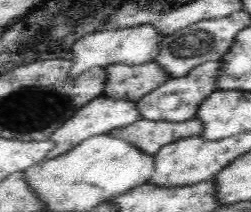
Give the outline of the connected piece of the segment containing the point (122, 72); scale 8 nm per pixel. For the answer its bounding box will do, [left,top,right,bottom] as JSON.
[103,61,171,102]

